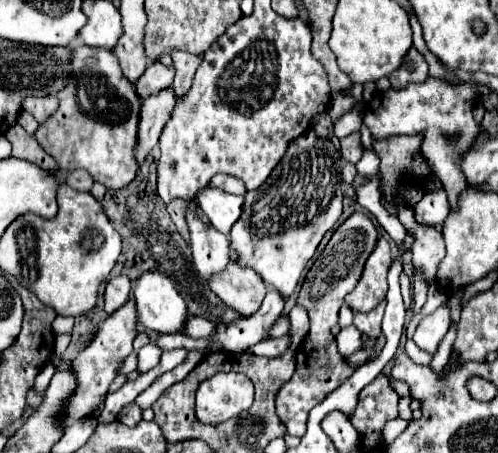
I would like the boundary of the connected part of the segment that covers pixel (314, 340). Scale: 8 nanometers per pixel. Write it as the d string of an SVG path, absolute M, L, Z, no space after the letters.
M355 212L351 214L333 234L321 256L313 262L311 270L305 276L301 286L297 304L307 308L309 312L309 334L303 340L303 346L297 350L297 368L293 378L279 390L277 394L277 414L281 422L287 426L289 436L303 436L305 422L313 406L317 406L327 394L331 394L337 386L341 386L351 374L351 366L343 362L343 356L337 352L335 336L331 332L337 326L337 314L343 306L343 298L357 286L365 260L369 258L371 250L375 248L379 234L367 214Z

